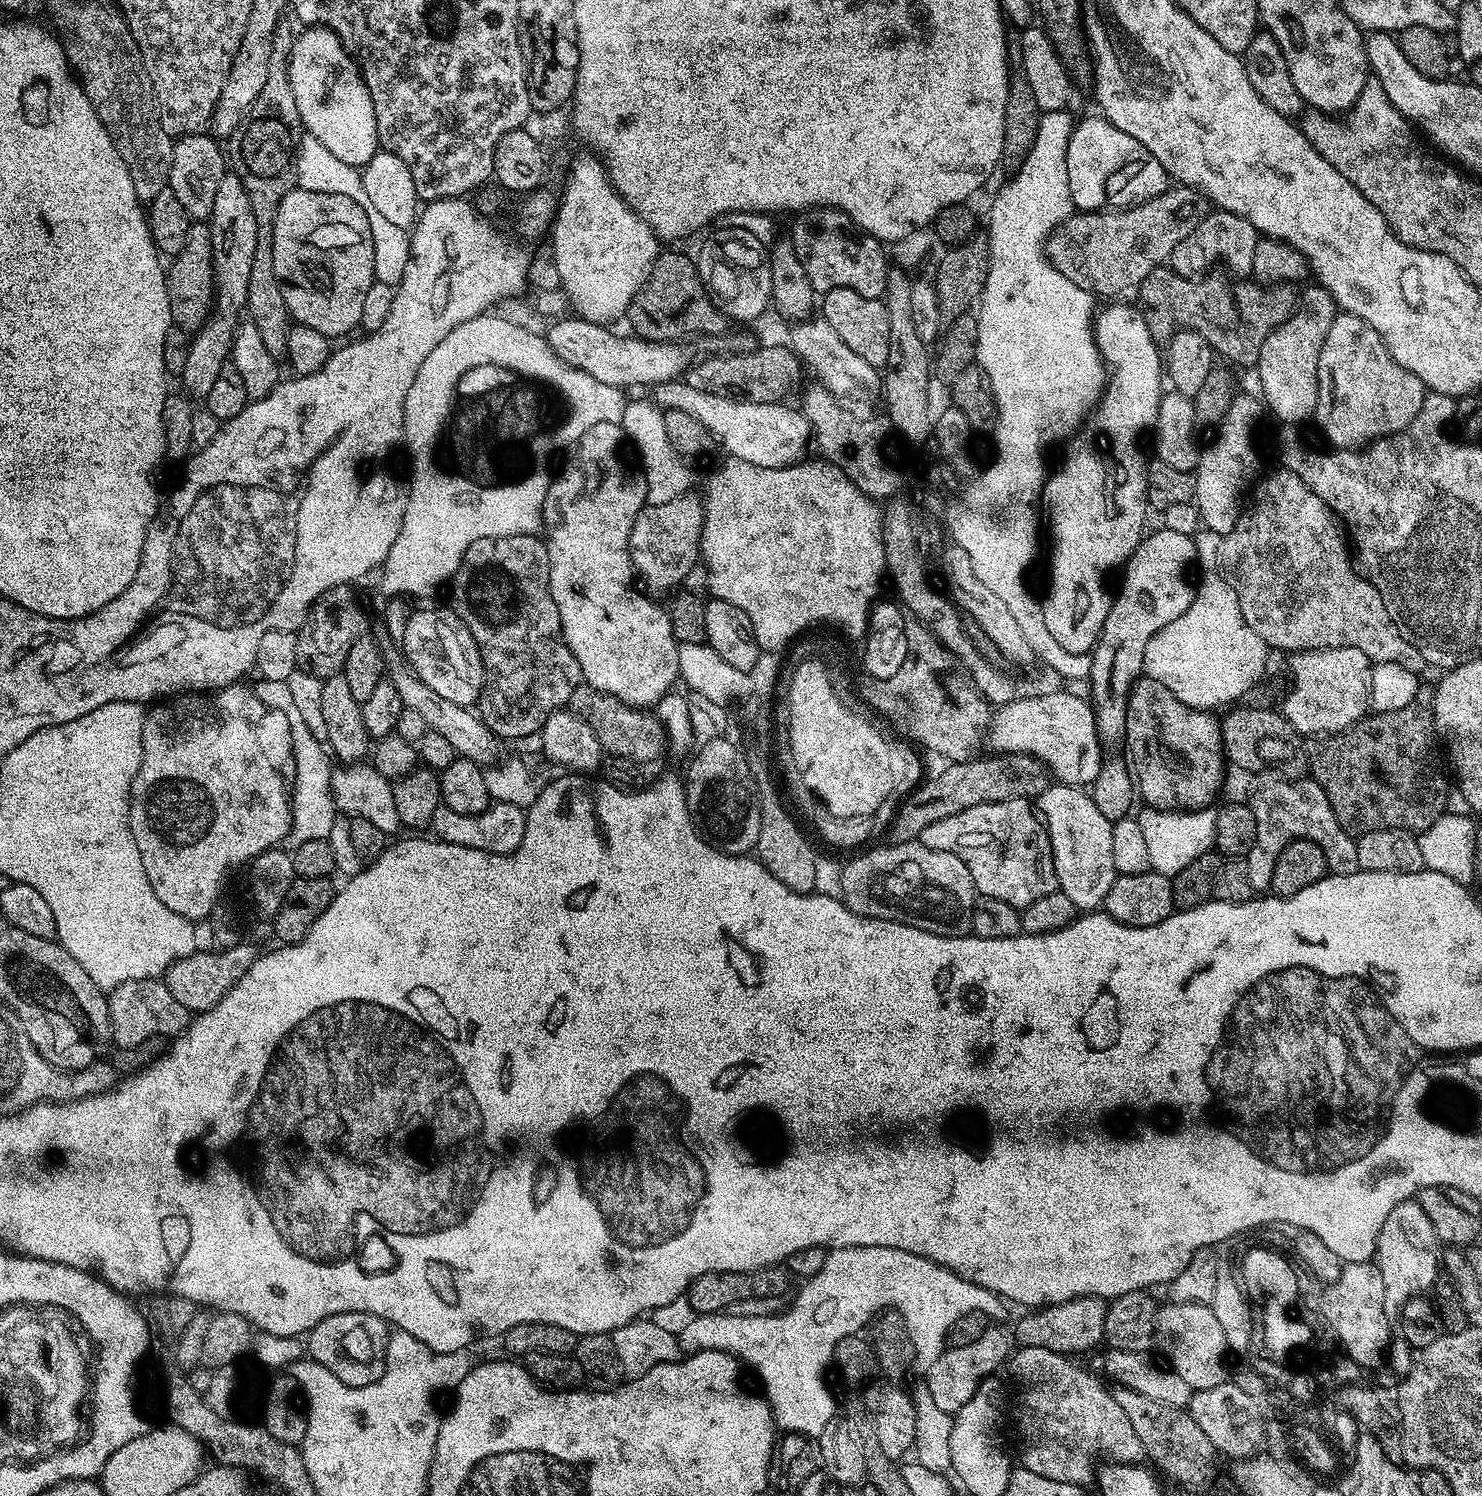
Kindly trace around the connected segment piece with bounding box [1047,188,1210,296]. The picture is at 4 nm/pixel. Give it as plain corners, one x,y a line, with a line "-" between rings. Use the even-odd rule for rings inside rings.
1183,188
1178,192
1165,190
1150,200
1132,206
1132,214
1125,210
1108,212
1077,211
1076,216
1065,215
1047,241
1047,256
1052,266
1063,276
1070,278
1074,286
1093,294
1101,292
1112,296
1127,288
1139,289
1140,284
1155,268
1173,259
1168,248
1177,251
1181,247
1180,232
1191,237
1197,224
1209,215
1210,201
1199,191

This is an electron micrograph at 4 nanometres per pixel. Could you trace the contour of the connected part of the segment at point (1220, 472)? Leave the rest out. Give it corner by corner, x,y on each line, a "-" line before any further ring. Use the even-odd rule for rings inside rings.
1238,394
1230,404
1222,421
1216,439
1200,454
1200,460
1194,470
1196,495
1194,503
1200,515
1203,527
1223,536
1237,524
1242,511
1240,500
1248,482
1258,470
1258,454
1252,442
1252,430
1258,406
1254,399

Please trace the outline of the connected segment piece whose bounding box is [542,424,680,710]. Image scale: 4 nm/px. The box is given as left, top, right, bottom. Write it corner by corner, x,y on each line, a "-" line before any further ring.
599,424
594,429
595,435
605,436
608,440
592,440
593,438
585,438
579,441
578,449
580,453
572,456
564,464
564,469
560,473
551,477
548,493
546,494
546,502
544,503
544,522
542,525
543,535
546,537
546,547
548,549
548,589
554,598
554,602
558,606
558,614
560,615
560,628
564,632
564,643
568,645
572,656
578,662
581,677
591,687
597,688
599,692
608,692
614,698
618,698
622,702
632,704
635,708
645,710
651,709
657,705
659,700
668,693
673,691
672,683
678,680
679,672
679,650
678,641
672,631
669,613
663,612
660,608
655,608
648,600
635,600
628,593
628,588
624,585
624,576
633,575
634,569
632,562
629,560
628,539
631,536
632,524
635,522
637,514
644,507
648,496
648,484
640,476
635,476
632,472
620,468
620,460
616,457
616,444
612,439
617,435
621,435
622,428
620,424

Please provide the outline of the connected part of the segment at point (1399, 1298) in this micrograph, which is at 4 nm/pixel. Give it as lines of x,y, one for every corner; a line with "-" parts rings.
1416,1200
1404,1201
1394,1208
1387,1215
1386,1221
1382,1224
1379,1237
1376,1239
1375,1261
1377,1268
1382,1274
1384,1301
1390,1308
1402,1308
1409,1300
1421,1295
1422,1291
1428,1291
1435,1285
1438,1278
1436,1270
1438,1268
1438,1248
1440,1241
1430,1219
1424,1214
1421,1206

